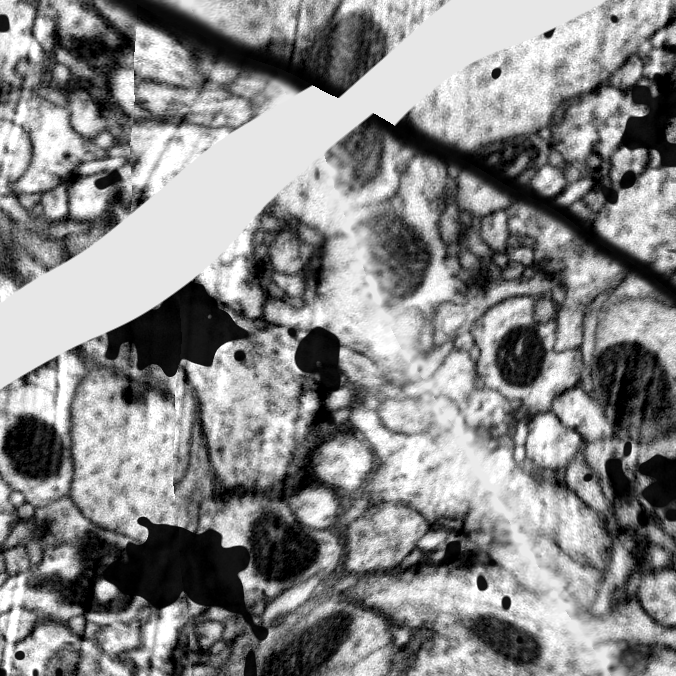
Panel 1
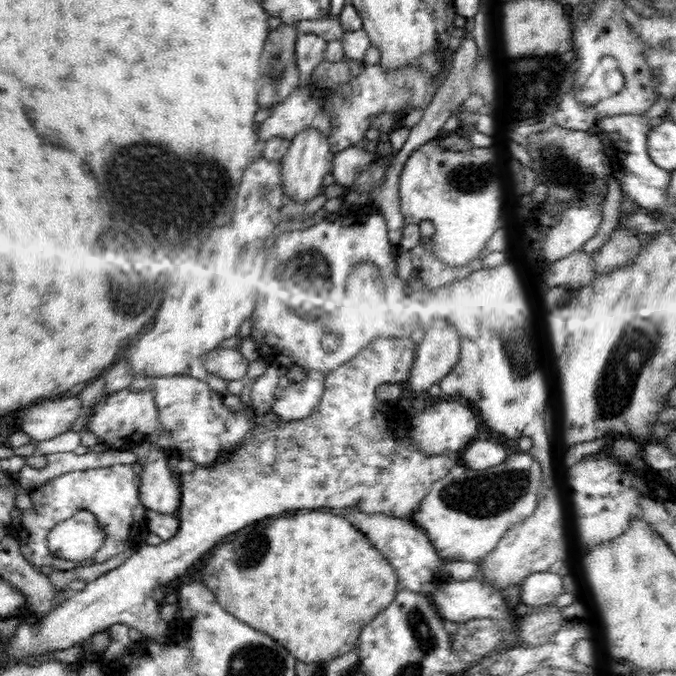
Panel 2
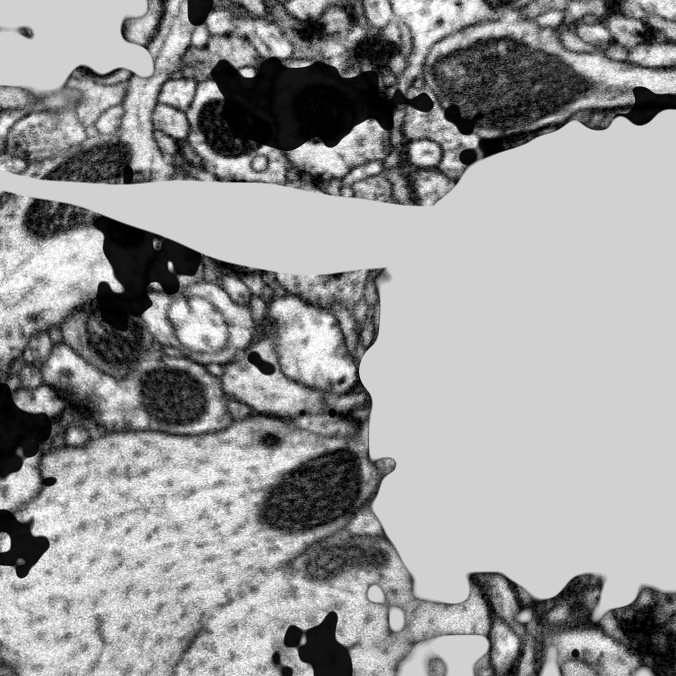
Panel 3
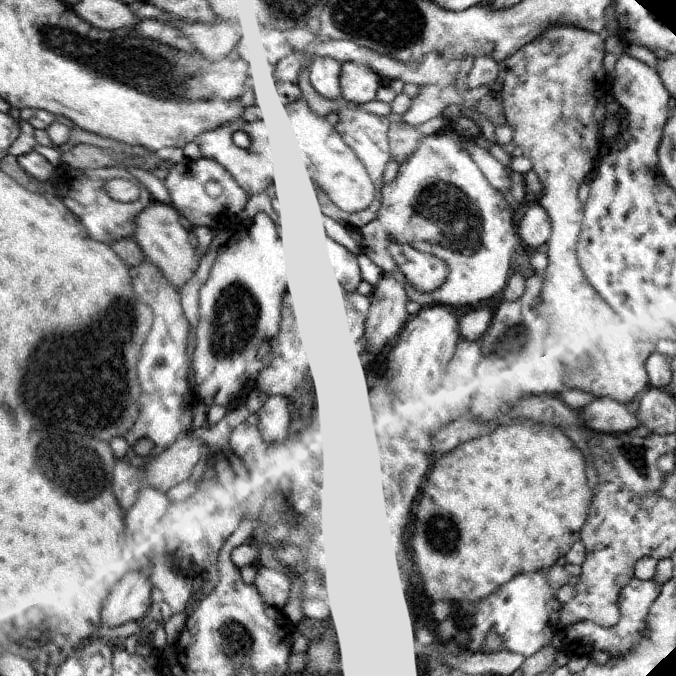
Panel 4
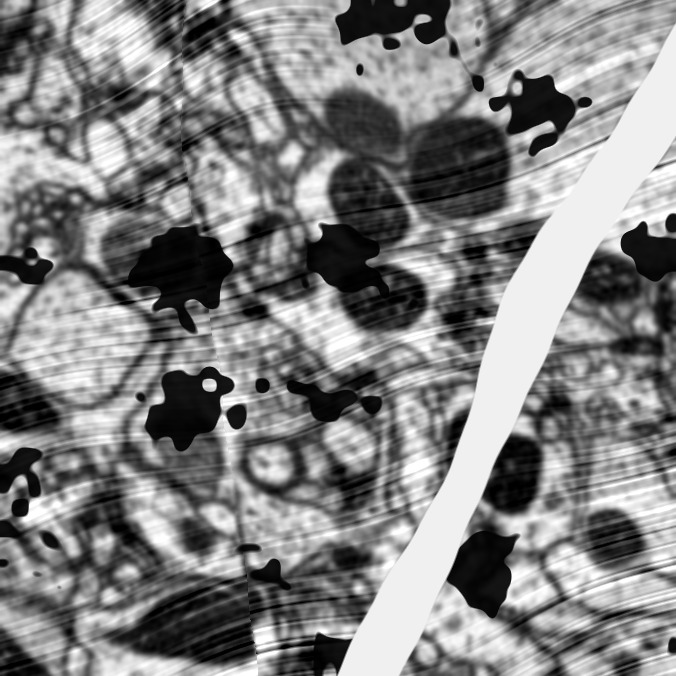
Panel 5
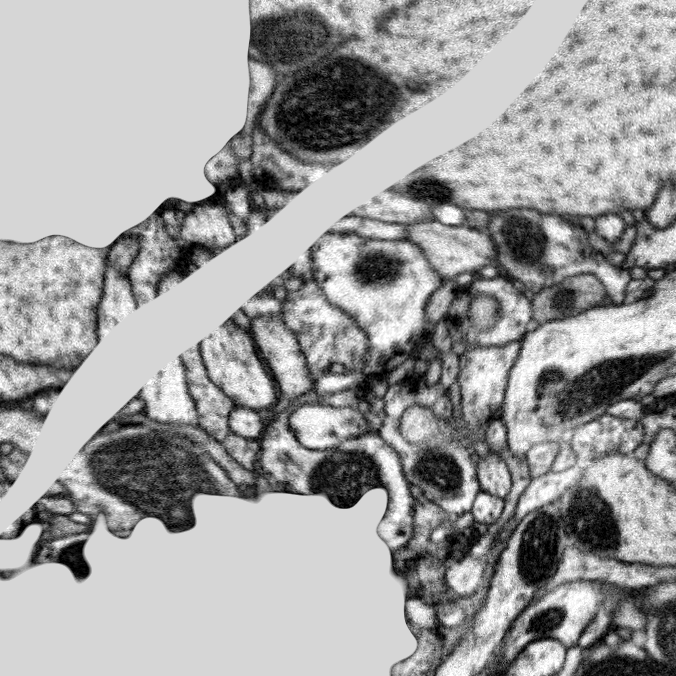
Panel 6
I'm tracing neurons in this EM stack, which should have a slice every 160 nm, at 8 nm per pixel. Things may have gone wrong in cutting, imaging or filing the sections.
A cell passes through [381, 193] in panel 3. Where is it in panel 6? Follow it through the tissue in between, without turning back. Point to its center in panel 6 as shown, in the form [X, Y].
[328, 340]

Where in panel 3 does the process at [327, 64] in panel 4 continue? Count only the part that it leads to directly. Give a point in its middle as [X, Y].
[170, 119]

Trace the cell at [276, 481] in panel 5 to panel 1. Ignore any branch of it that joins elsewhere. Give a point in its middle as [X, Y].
[341, 463]

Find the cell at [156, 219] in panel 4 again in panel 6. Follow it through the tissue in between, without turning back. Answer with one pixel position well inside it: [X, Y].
[449, 248]

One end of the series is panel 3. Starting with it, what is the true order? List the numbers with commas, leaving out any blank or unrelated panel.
3, 6, 4, 2, 1, 5

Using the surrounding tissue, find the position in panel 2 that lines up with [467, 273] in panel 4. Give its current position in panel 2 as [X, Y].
[497, 407]

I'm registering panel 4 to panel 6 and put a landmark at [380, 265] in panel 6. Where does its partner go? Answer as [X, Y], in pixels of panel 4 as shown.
[234, 318]

